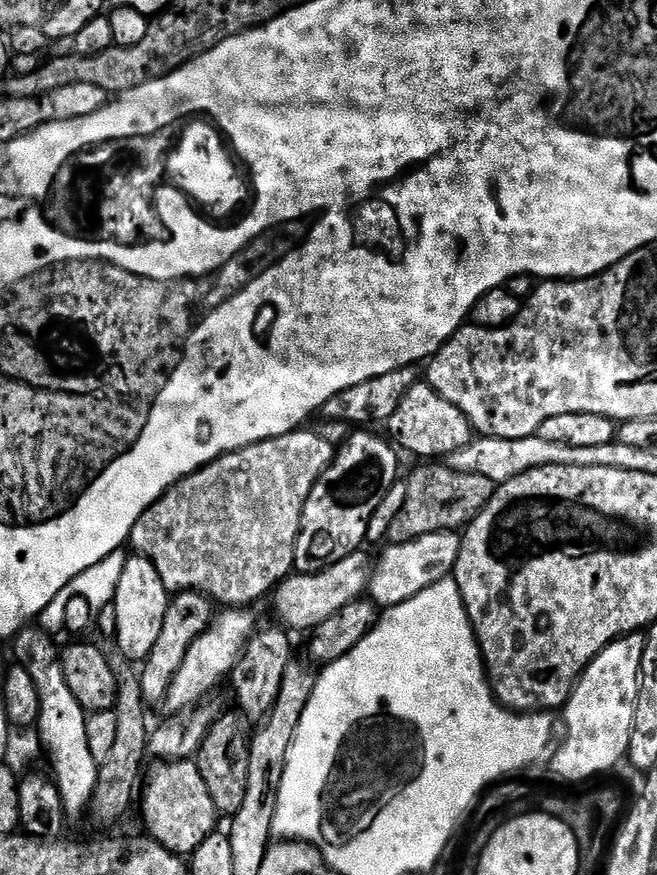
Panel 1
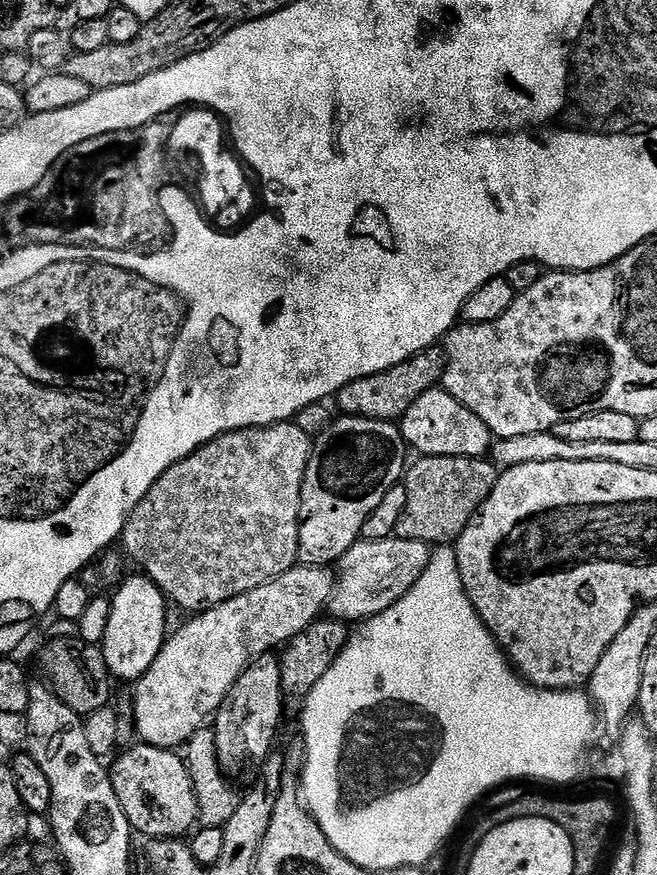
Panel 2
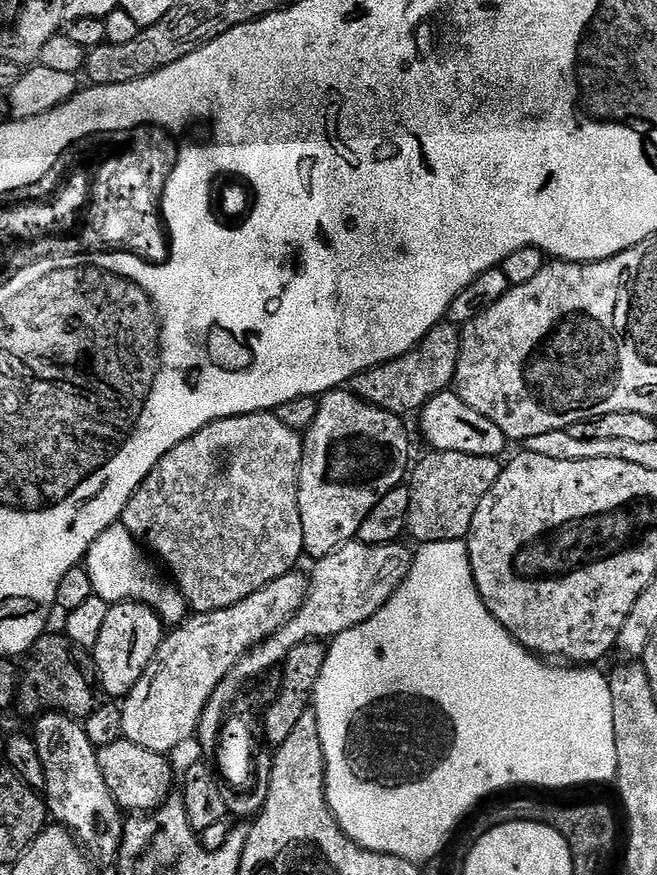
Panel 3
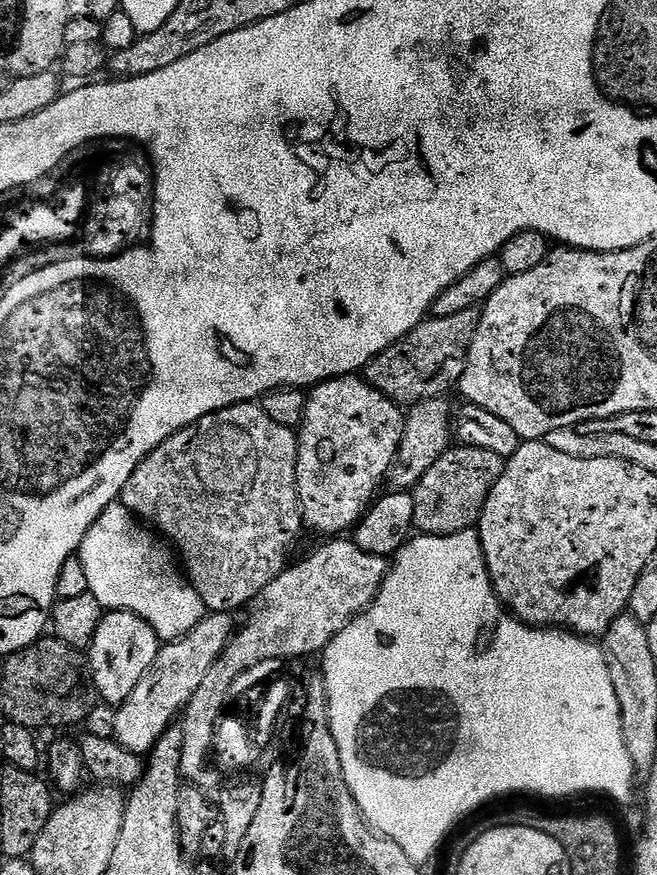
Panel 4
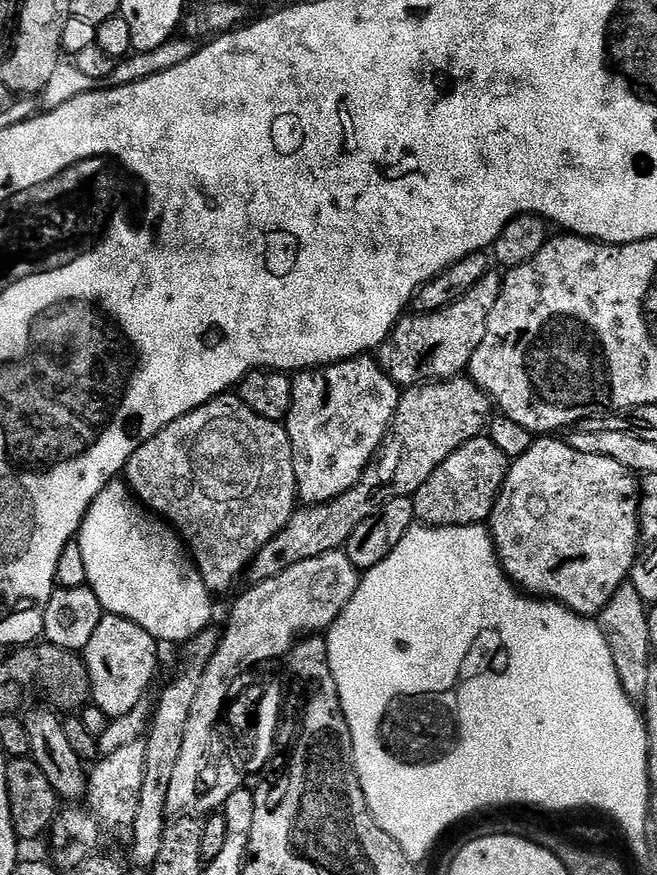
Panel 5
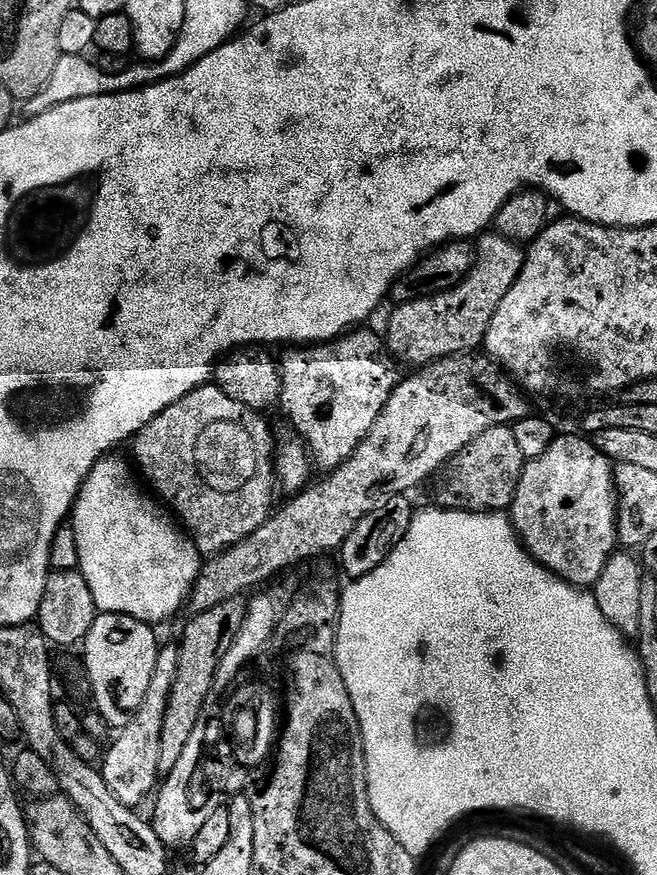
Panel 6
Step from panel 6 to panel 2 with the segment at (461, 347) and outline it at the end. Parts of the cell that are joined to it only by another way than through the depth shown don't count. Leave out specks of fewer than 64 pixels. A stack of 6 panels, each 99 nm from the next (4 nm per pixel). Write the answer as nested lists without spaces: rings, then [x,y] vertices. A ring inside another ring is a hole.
[[[433,346],[406,358],[406,362],[398,362],[398,366],[390,366],[390,370],[382,370],[378,374],[370,374],[366,378],[358,378],[355,387],[359,388],[388,388],[389,396],[380,392],[375,396],[368,392],[363,396],[353,388],[353,385],[342,386],[342,390],[334,397],[334,404],[339,411],[346,416],[361,416],[371,420],[391,420],[399,421],[414,404],[431,388],[437,387],[444,379],[444,361],[446,357],[443,347]]]

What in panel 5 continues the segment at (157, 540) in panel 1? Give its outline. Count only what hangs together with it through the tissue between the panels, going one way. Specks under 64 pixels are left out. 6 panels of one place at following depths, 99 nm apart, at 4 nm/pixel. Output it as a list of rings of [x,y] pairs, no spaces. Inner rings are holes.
[[[271,370],[252,372],[240,381],[239,392],[241,401],[232,396],[236,394],[216,396],[158,430],[154,438],[134,450],[123,471],[128,487],[140,503],[176,529],[202,574],[202,582],[206,582],[208,591],[213,594],[235,586],[236,579],[247,573],[249,564],[266,542],[286,527],[298,508],[294,454],[288,429],[283,423],[272,421],[287,421],[292,405],[292,376]]]

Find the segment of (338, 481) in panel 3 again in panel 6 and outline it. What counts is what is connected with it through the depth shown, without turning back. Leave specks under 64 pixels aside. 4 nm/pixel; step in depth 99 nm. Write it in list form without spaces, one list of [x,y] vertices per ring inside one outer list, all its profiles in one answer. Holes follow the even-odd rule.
[[[353,330],[326,344],[311,346],[296,346],[283,357],[279,357],[280,391],[279,411],[288,415],[290,423],[296,427],[296,432],[308,449],[308,455],[321,473],[329,474],[347,462],[351,456],[360,451],[360,443],[367,438],[370,430],[374,430],[374,422],[378,422],[378,414],[386,406],[390,394],[396,388],[398,375],[394,357],[388,351],[383,335],[376,332]]]

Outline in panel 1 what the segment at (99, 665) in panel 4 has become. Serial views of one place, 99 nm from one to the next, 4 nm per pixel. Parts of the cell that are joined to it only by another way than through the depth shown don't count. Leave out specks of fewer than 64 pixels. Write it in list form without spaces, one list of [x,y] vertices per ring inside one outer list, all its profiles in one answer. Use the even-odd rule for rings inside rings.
[[[139,554],[129,555],[122,578],[119,579],[114,601],[118,618],[114,643],[120,647],[125,661],[147,661],[148,655],[154,650],[154,642],[158,642],[158,634],[162,632],[162,622],[166,620],[169,599],[168,587],[162,582],[162,578],[158,578],[154,562]]]

